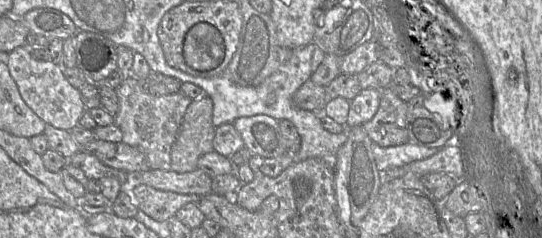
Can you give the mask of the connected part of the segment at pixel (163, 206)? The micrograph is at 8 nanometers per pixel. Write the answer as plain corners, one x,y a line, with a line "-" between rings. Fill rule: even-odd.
144,184
129,187
129,191
138,209
157,222
168,221
183,206
189,203
198,204
201,199
195,194
162,191

